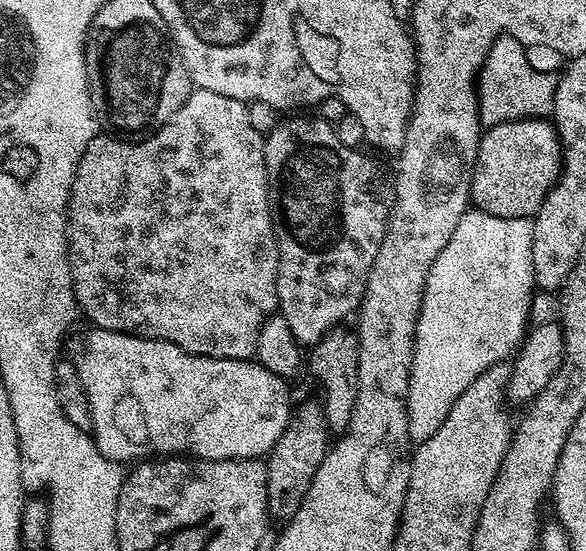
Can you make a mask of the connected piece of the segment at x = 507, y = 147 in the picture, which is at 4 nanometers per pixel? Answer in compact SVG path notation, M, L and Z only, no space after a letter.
M550 119L510 120L486 129L480 135L475 169L471 179L471 204L497 218L534 217L542 208L552 186L559 181L563 145Z

